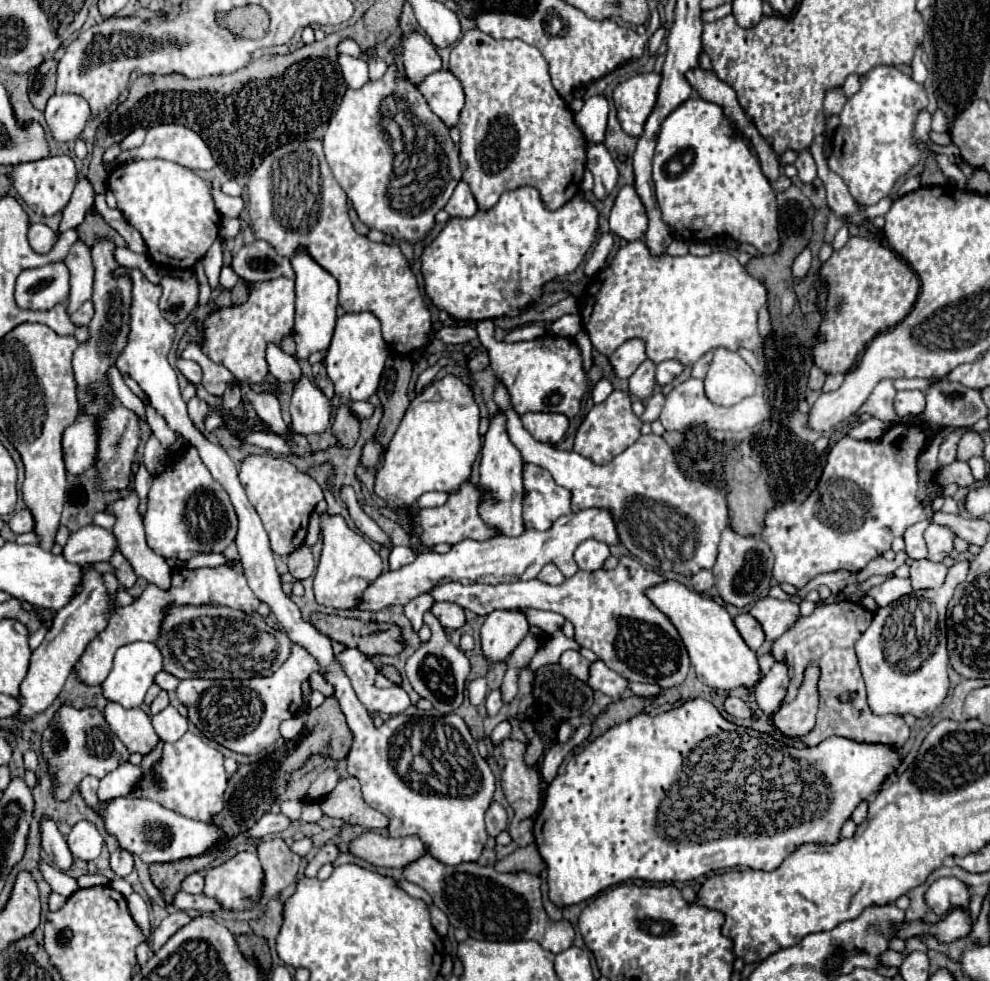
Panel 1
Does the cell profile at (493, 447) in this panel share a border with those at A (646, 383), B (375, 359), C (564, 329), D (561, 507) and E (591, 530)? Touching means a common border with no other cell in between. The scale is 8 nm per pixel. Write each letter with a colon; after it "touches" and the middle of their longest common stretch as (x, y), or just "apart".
A: apart
B: apart
C: apart
D: touches (523, 497)
E: touches (511, 536)

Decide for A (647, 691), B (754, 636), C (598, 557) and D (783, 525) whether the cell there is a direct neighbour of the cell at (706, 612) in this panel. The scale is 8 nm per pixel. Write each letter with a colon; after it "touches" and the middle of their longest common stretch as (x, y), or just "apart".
A: apart
B: touches (741, 636)
C: apart
D: apart

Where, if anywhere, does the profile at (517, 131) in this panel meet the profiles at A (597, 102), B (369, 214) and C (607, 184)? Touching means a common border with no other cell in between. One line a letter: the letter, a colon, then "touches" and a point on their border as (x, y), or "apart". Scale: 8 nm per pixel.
A: touches (579, 128)
B: touches (459, 161)
C: touches (586, 155)

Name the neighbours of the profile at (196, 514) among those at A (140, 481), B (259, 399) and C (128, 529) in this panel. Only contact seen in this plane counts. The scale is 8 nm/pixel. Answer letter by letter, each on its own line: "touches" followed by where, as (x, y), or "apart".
A: touches (146, 496)
B: apart
C: touches (147, 542)

